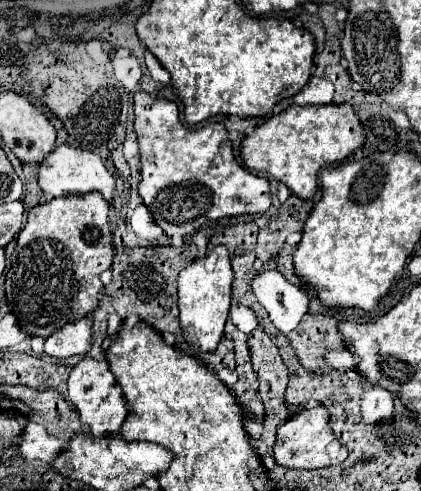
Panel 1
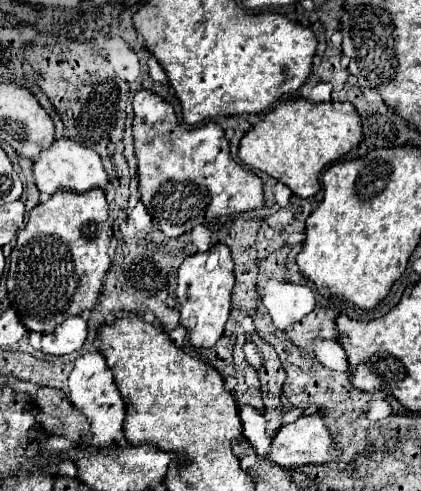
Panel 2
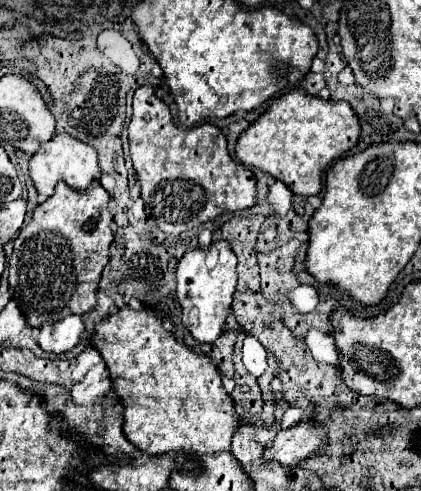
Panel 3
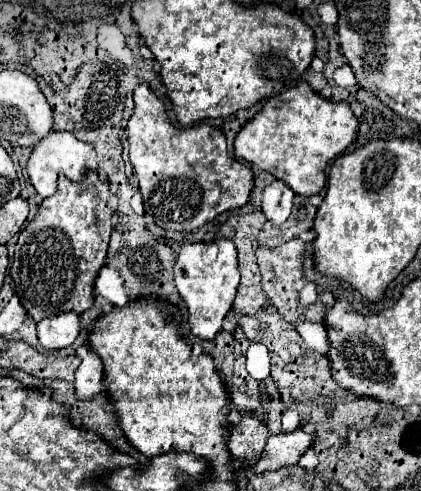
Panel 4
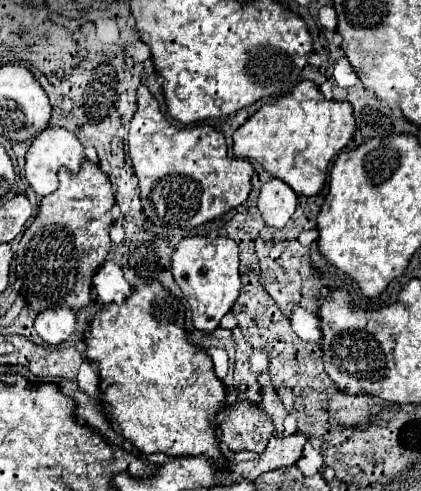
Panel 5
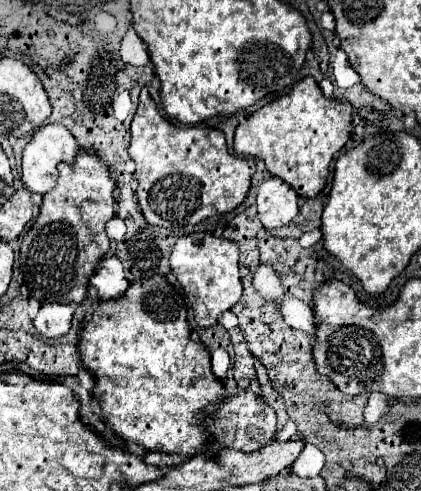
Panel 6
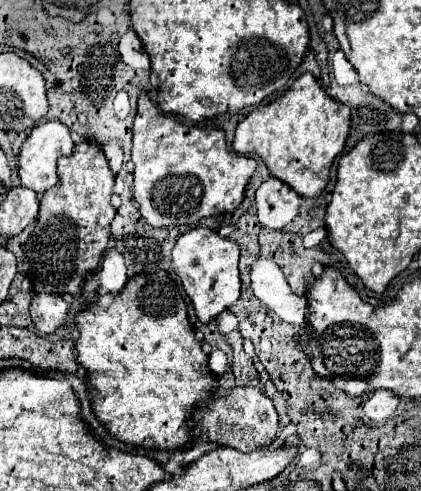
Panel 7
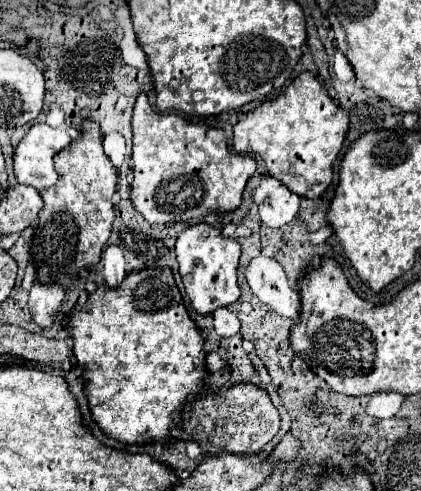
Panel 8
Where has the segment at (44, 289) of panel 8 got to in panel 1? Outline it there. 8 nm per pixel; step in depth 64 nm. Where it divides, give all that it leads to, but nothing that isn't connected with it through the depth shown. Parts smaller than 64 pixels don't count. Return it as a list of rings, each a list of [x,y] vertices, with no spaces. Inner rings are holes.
[[[80,318],[66,324],[58,332],[46,338],[44,352],[54,358],[68,358],[74,354],[86,354],[92,344],[92,318]]]

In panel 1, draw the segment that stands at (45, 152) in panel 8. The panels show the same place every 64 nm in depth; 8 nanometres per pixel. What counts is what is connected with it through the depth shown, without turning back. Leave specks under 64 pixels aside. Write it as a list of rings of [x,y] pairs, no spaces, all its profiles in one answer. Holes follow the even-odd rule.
[[[70,144],[56,146],[40,164],[38,164],[38,184],[50,196],[66,196],[66,194],[86,194],[100,192],[108,202],[114,198],[116,180],[102,164],[100,156],[82,148],[74,148]]]

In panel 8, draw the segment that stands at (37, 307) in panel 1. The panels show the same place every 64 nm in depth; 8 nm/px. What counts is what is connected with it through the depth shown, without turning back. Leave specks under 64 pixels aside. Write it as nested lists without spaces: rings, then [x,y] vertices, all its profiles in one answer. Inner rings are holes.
[[[84,120],[80,136],[66,150],[60,150],[54,162],[60,178],[52,188],[42,192],[44,208],[40,210],[40,224],[34,230],[32,252],[38,282],[70,288],[78,280],[80,268],[90,268],[100,262],[100,254],[110,238],[114,222],[112,194],[116,192],[118,170],[104,154],[100,126],[92,120]]]

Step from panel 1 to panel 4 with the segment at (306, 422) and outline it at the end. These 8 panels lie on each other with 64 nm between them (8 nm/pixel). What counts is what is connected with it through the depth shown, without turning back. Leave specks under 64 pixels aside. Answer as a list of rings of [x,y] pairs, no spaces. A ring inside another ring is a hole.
[[[302,428],[294,432],[282,432],[270,436],[260,460],[252,466],[254,474],[262,474],[266,470],[278,470],[282,466],[298,464],[300,456],[312,446],[312,436]]]

